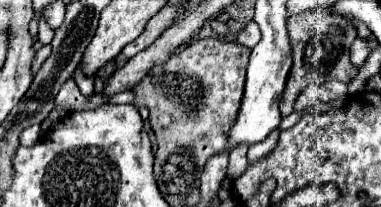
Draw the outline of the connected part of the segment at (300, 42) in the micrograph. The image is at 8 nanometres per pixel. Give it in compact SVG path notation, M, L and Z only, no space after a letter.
M294 16L288 20L288 32L292 38L294 64L280 100L282 116L288 116L294 110L294 102L304 86L328 80L348 82L356 74L356 68L350 62L350 44L356 40L356 32L350 28L348 20L342 20L342 16Z

